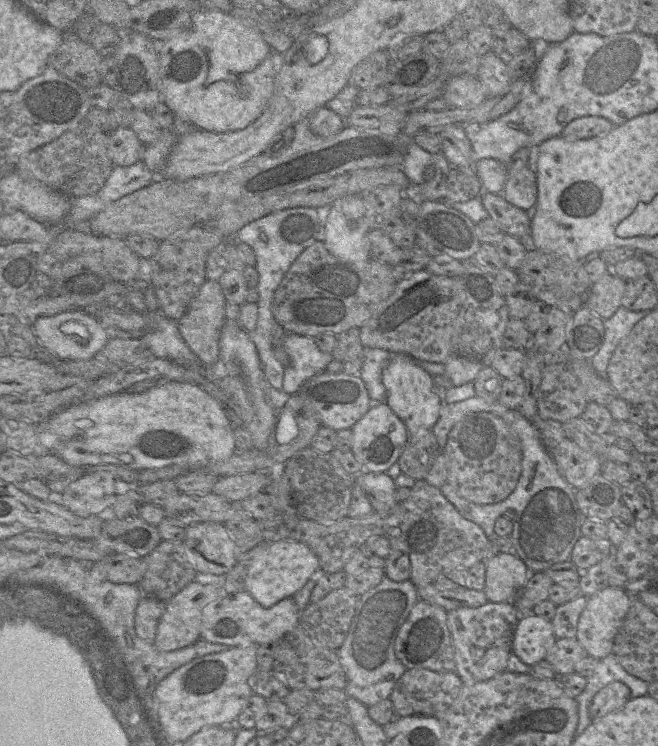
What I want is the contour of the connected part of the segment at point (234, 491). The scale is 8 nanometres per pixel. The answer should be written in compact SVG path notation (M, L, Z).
M267 471L219 477L214 485L213 493L232 503L239 503L254 493L265 491L269 481Z

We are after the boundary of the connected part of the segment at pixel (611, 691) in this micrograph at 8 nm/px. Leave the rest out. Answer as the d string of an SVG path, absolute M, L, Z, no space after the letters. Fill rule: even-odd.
M612 682L600 689L589 706L592 720L599 719L622 708L631 699L629 687L622 682Z

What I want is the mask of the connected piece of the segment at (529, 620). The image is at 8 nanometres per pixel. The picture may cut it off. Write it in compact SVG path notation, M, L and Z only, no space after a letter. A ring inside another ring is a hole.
M528 613L523 615L516 625L512 652L523 663L532 666L545 660L556 640L550 621Z

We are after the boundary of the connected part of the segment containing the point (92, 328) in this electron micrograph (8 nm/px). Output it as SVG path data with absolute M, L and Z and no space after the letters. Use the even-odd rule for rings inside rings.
M66 311L36 319L32 329L39 341L61 358L84 360L93 358L108 341L108 335L98 320L81 311Z

